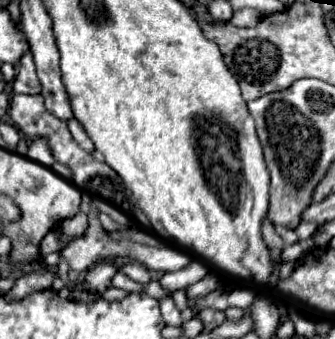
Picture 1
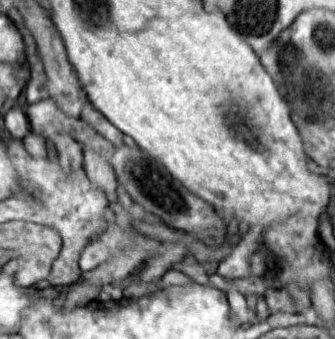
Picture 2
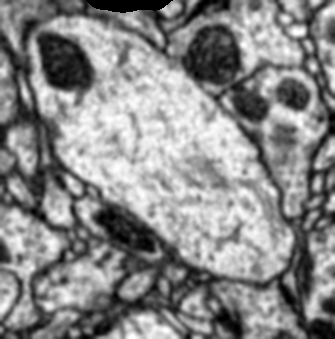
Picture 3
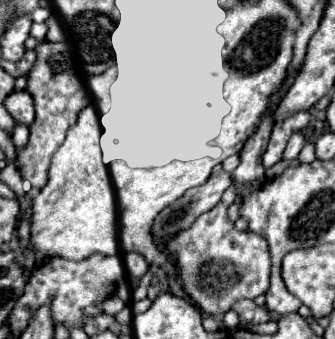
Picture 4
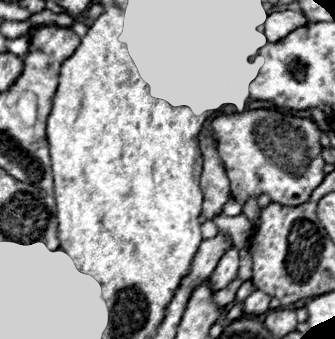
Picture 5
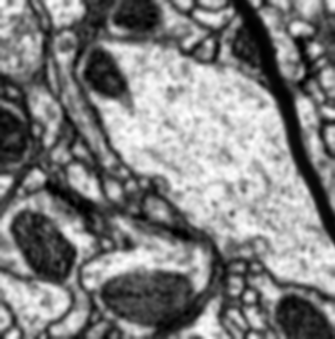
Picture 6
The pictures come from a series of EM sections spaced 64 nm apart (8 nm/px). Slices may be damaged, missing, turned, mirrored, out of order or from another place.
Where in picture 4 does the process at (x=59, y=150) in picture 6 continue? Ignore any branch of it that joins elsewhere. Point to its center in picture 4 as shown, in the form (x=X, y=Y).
(x=294, y=146)

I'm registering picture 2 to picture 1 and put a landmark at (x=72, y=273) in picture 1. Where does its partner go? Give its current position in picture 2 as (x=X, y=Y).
(x=114, y=282)

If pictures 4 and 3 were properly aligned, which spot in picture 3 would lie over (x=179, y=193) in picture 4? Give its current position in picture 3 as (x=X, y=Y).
(x=129, y=213)

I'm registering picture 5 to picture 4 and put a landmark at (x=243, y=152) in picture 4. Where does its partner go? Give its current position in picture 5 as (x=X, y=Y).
(x=206, y=247)

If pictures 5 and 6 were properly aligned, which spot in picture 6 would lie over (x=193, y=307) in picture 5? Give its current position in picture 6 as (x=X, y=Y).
(x=69, y=129)

